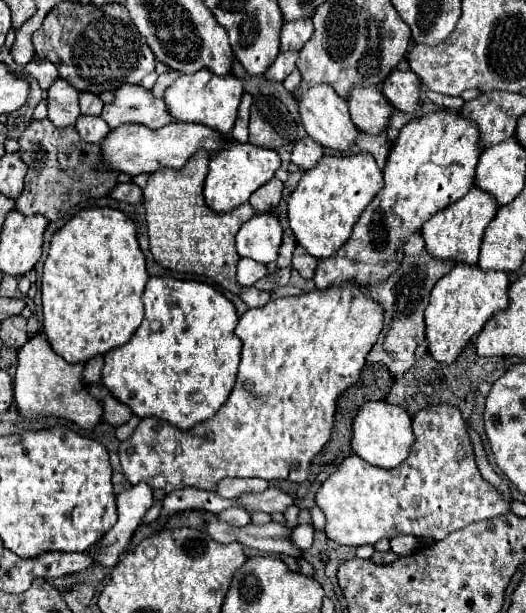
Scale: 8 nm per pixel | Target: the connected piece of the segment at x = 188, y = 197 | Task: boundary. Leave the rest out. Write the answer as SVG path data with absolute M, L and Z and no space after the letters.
M196 153L184 169L158 169L156 173L150 173L144 203L150 251L154 261L170 271L210 277L226 291L240 295L242 287L236 281L236 263L240 261L240 255L236 253L234 239L238 229L254 215L254 211L248 203L242 205L242 211L214 213L208 209L202 195L208 161L210 157L206 153Z

